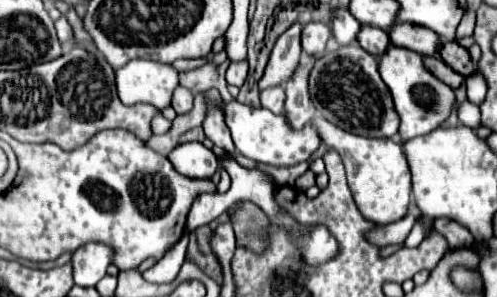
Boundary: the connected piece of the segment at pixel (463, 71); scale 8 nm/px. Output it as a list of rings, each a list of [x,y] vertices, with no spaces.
[[[456,41],[442,43],[440,55],[442,55],[442,59],[444,59],[456,73],[460,73],[460,75],[464,75],[464,77],[470,77],[470,75],[478,73],[478,65],[472,61],[468,49],[460,47]]]

